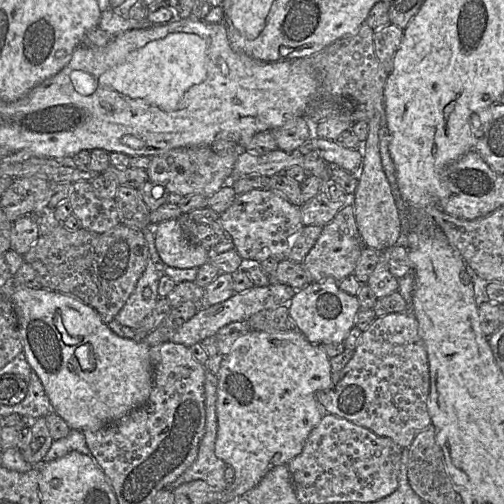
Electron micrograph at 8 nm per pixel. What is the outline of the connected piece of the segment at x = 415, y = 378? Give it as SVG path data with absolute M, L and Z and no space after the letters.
M412 312L390 313L376 317L362 333L353 357L339 372L333 374L331 385L317 392L316 401L325 415L344 418L364 427L378 436L392 439L403 449L408 449L414 438L431 425L428 412L430 375L427 352L419 335L418 322Z

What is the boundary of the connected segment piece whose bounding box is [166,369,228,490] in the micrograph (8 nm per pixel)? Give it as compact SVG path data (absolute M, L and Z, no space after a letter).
M206 369L204 383L206 412L205 433L199 445L197 458L189 468L166 488L174 490L181 484L194 480L203 480L217 489L227 488L228 484L225 481L224 473L228 465L215 455L218 427L216 411L217 386L217 376Z

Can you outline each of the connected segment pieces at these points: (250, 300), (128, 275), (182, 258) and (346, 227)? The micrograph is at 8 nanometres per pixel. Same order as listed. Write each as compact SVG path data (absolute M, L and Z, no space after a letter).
M282 283L269 284L267 286L254 286L243 293L234 293L228 300L209 306L200 307L198 312L181 327L169 339L170 342L183 344L187 347L200 343L208 337L215 336L218 330L230 323L247 321L252 315L267 309L275 309L280 306L289 307L296 290Z
M122 223L102 234L82 228L70 231L60 224L51 234L40 235L23 258L37 272L42 288L78 298L96 310L102 321L108 324L114 320L135 290L139 278L146 269L150 255L143 232Z
M177 219L155 226L155 246L166 266L179 269L199 268L211 256L211 251L186 238Z
M345 205L334 216L331 222L322 228L322 232L314 246L304 258L302 264L309 274L310 282L321 282L326 278L334 278L338 283L354 272L356 263L365 244L359 233L352 205Z

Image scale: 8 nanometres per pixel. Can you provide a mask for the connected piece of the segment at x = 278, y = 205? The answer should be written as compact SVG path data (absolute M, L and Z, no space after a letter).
M261 189L236 195L231 206L220 214L220 220L245 263L260 263L269 257L278 262L286 260L304 226L298 206L272 190Z

